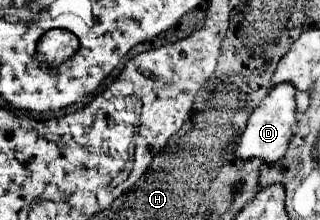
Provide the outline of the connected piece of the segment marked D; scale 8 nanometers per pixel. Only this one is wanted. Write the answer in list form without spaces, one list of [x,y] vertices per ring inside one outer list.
[[[278,84],[270,90],[270,94],[254,108],[254,112],[248,118],[248,126],[244,134],[240,136],[236,156],[242,160],[260,158],[264,164],[276,164],[288,150],[288,144],[292,140],[292,128],[296,124],[296,102],[294,102],[296,90],[292,84]]]

